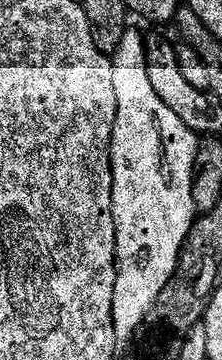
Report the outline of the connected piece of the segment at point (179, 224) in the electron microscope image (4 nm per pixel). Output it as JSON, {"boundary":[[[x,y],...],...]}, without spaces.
{"boundary":[[[129,31],[122,35],[122,43],[118,47],[118,51],[112,57],[112,66],[114,67],[114,91],[118,95],[118,115],[114,119],[114,135],[112,136],[112,210],[114,211],[114,227],[116,228],[116,286],[114,287],[114,307],[112,314],[114,315],[114,331],[116,332],[117,342],[128,343],[139,334],[144,317],[156,308],[156,300],[158,295],[162,295],[162,291],[166,287],[166,283],[170,283],[170,279],[176,273],[176,264],[180,261],[180,252],[184,250],[184,242],[188,239],[188,233],[192,230],[192,223],[196,220],[198,214],[194,207],[194,195],[192,194],[192,172],[194,171],[194,155],[196,154],[196,146],[198,144],[197,134],[190,131],[190,127],[186,127],[186,123],[182,123],[182,119],[178,119],[178,115],[174,115],[174,111],[170,111],[170,107],[166,107],[166,103],[162,103],[162,99],[158,99],[158,94],[154,91],[154,87],[150,83],[150,74],[146,72],[146,47],[144,46],[145,34]]]}

